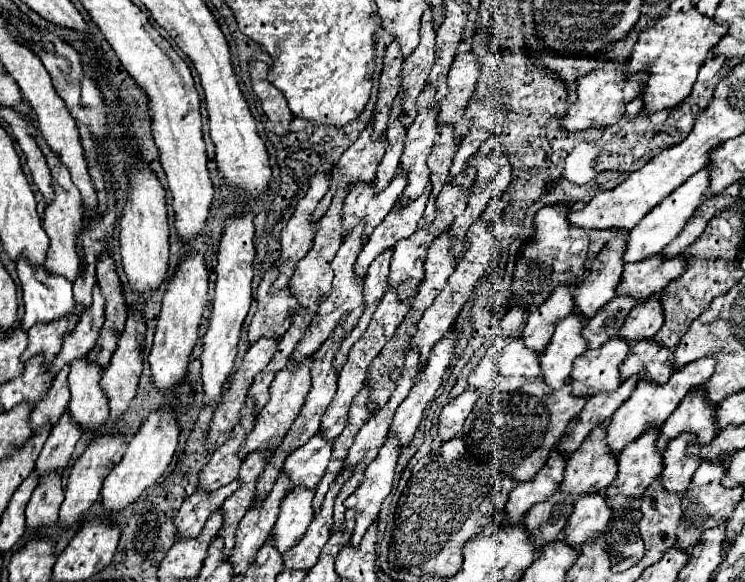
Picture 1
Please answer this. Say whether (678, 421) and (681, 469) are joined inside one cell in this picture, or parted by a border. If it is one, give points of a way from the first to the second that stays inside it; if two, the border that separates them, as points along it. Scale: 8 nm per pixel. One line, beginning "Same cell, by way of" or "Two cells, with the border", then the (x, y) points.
Two cells, with the border (662, 451), (665, 451), (665, 448), (669, 445), (669, 442), (671, 440), (677, 439), (677, 436), (680, 435), (692, 435), (693, 437), (691, 443)

